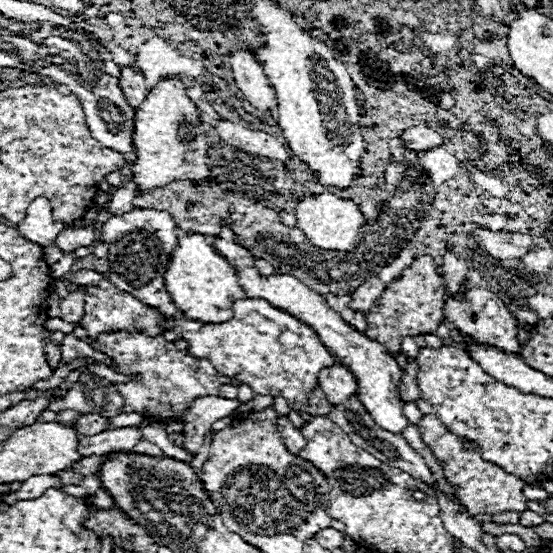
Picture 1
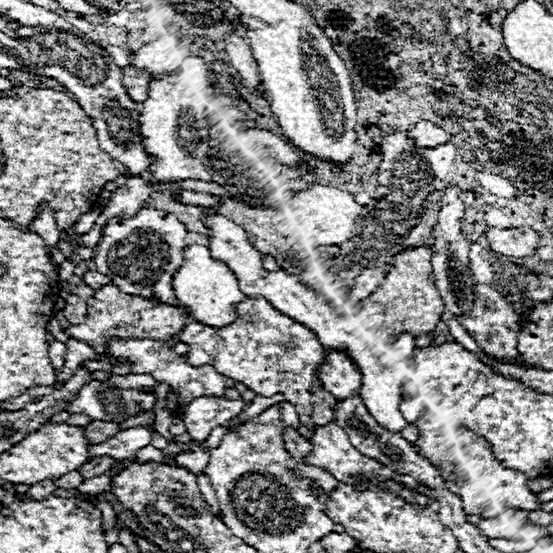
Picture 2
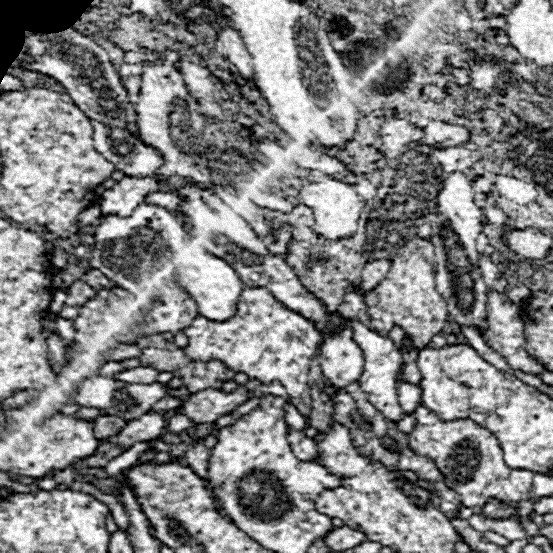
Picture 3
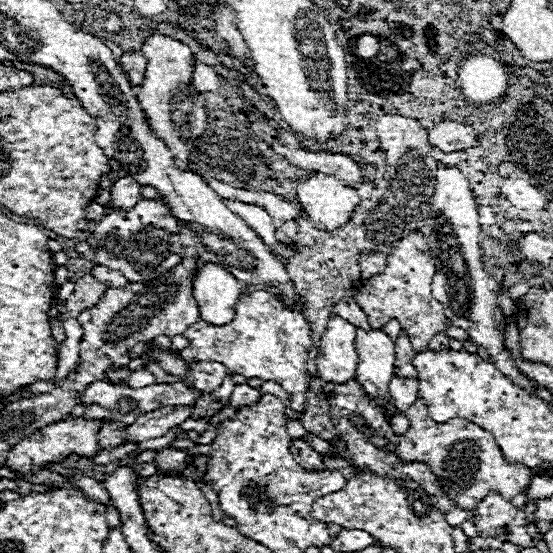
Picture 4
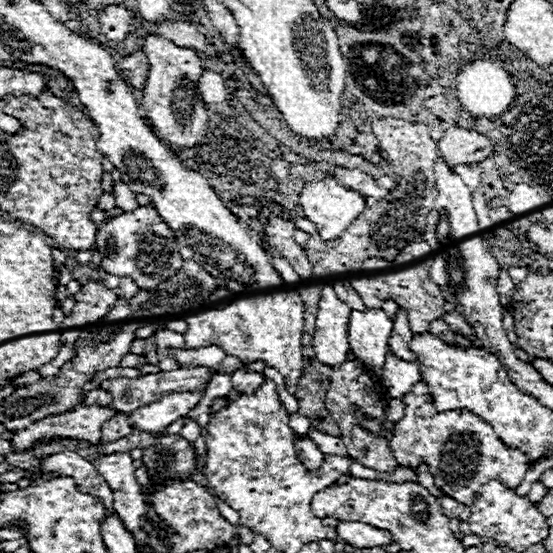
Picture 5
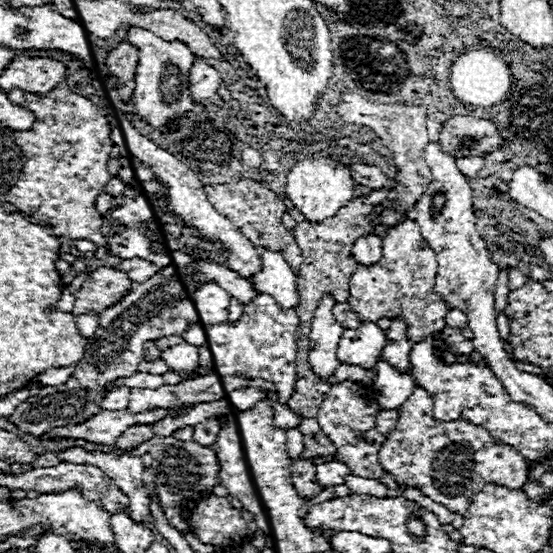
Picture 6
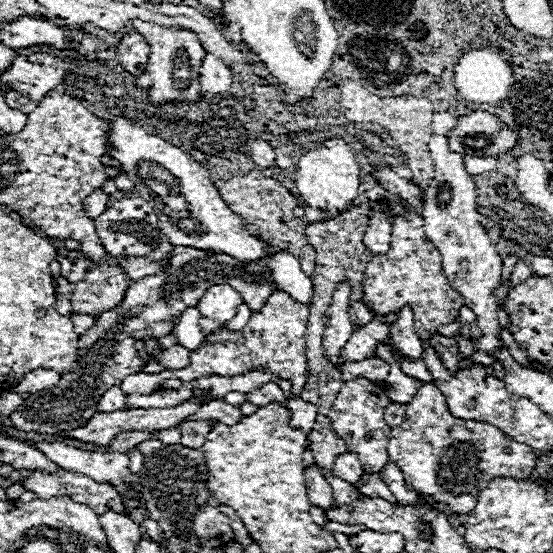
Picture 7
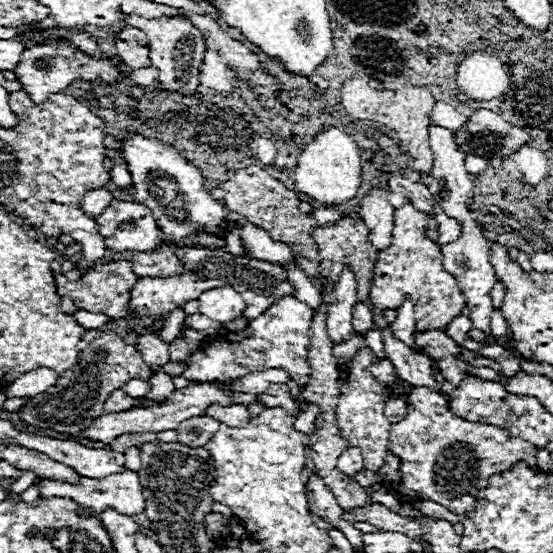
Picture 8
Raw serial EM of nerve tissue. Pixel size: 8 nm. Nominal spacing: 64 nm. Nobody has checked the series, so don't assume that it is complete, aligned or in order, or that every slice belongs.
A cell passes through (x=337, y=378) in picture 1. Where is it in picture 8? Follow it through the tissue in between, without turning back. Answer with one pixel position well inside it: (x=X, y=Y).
(x=340, y=313)

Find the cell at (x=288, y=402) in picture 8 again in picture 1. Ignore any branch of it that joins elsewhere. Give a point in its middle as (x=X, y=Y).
(x=197, y=422)

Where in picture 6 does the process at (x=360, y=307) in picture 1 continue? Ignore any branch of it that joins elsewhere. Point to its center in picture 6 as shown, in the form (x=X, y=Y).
(x=367, y=250)

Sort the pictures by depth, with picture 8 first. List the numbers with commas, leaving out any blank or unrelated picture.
8, 7, 6, 5, 4, 3, 2, 1

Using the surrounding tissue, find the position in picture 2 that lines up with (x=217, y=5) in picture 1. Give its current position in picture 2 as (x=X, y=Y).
(x=215, y=2)

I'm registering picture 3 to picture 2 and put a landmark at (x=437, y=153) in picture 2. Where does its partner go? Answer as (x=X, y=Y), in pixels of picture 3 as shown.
(x=442, y=153)

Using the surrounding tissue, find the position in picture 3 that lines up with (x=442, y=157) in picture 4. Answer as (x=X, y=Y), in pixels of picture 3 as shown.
(x=445, y=154)

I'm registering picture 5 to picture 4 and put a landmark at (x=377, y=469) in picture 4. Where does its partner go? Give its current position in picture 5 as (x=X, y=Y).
(x=375, y=460)

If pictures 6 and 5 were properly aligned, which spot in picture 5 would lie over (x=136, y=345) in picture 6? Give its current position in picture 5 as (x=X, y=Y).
(x=125, y=336)

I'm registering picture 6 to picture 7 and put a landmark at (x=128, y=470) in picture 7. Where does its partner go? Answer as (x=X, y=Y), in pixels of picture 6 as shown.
(x=138, y=467)

